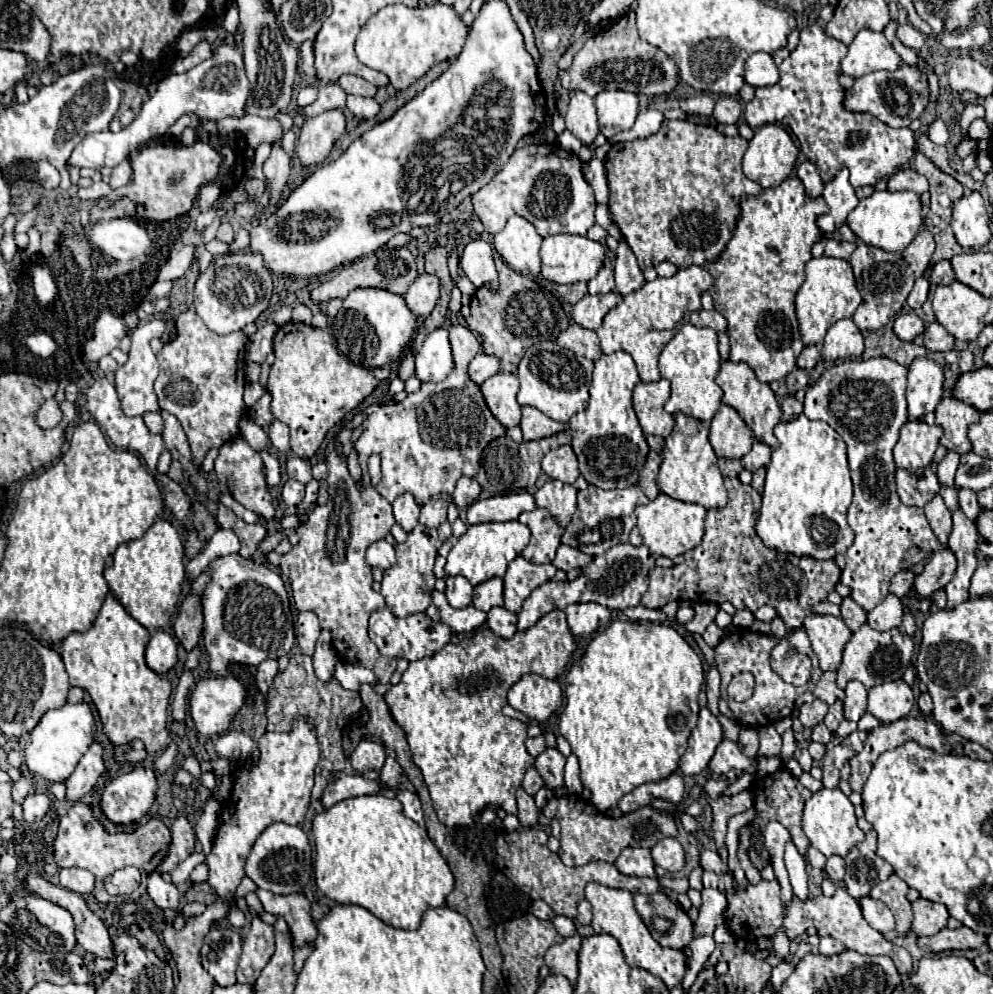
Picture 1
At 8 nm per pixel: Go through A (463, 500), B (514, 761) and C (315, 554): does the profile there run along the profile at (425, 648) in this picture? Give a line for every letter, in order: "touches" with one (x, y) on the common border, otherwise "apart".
A: apart
B: touches (431, 655)
C: touches (373, 641)

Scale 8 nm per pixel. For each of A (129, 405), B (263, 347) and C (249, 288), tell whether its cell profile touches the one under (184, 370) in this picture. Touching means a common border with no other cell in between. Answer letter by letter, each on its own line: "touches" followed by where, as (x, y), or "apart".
A: touches (154, 381)
B: touches (245, 349)
C: touches (208, 327)

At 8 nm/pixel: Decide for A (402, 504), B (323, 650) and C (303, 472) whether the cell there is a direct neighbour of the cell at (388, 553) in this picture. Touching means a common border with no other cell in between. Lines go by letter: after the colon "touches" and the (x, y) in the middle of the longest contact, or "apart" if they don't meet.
A: apart
B: apart
C: apart

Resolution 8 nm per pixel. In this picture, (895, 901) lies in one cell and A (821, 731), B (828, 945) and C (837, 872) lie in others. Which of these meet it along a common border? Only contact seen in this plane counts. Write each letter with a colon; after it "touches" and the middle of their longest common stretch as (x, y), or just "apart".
A: apart
B: apart
C: apart

